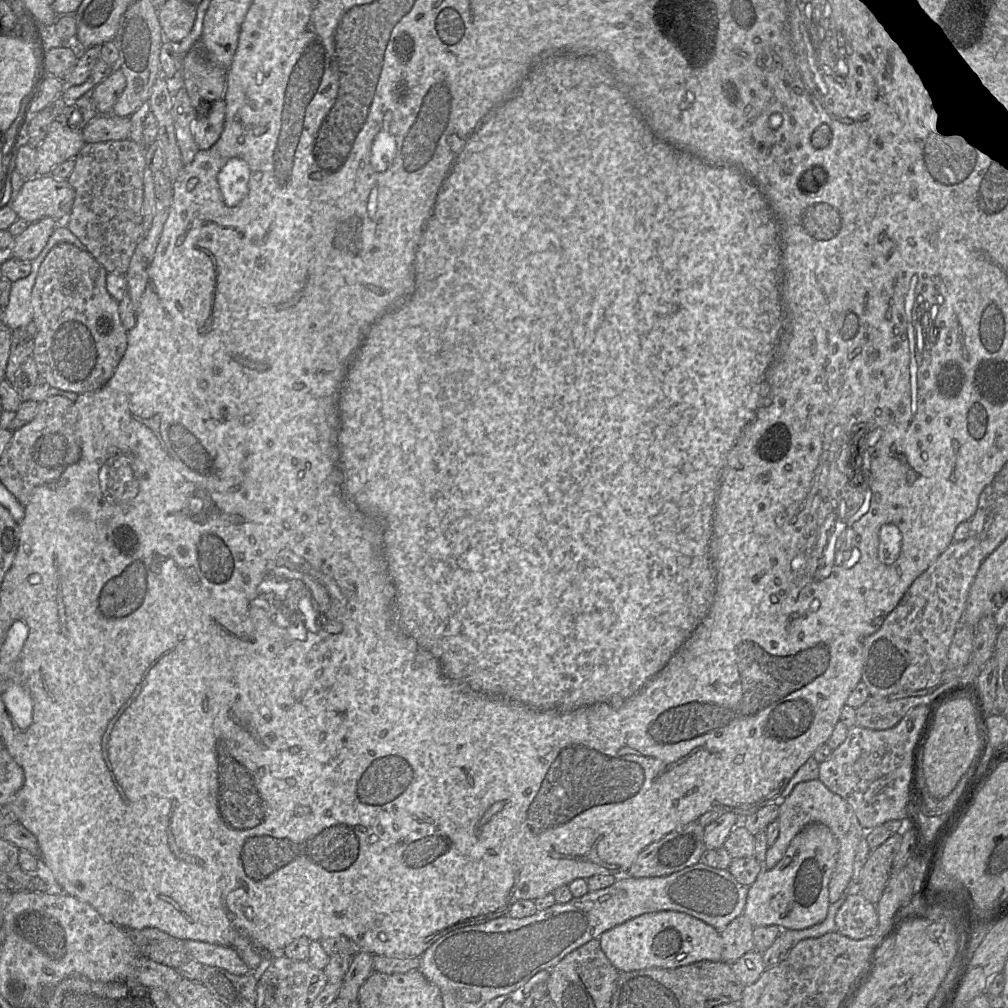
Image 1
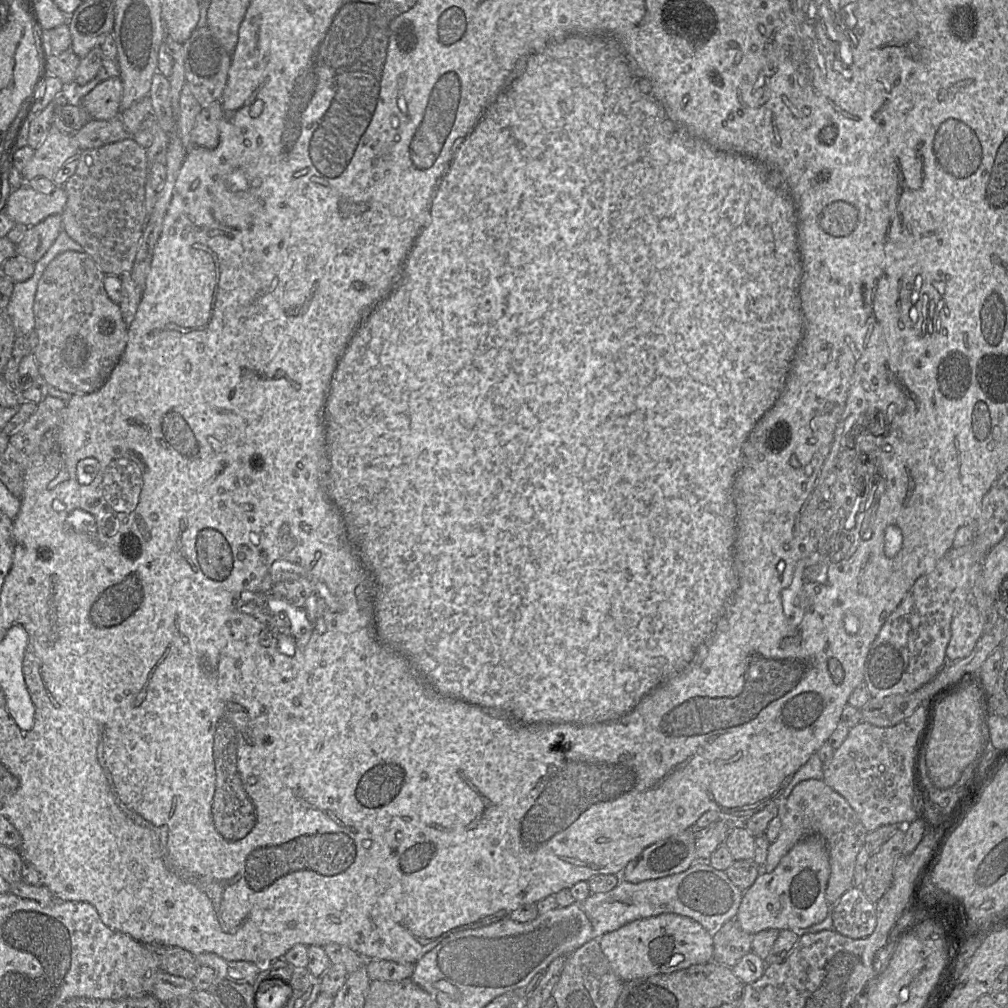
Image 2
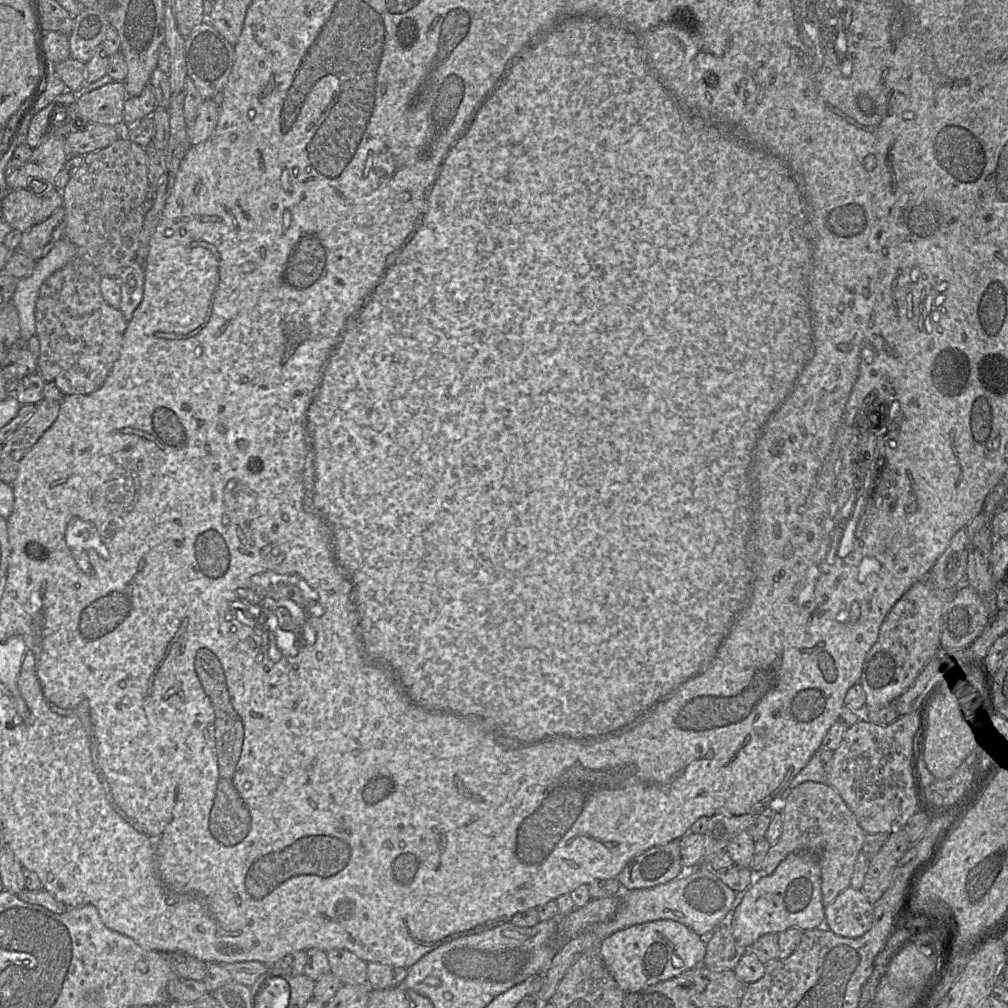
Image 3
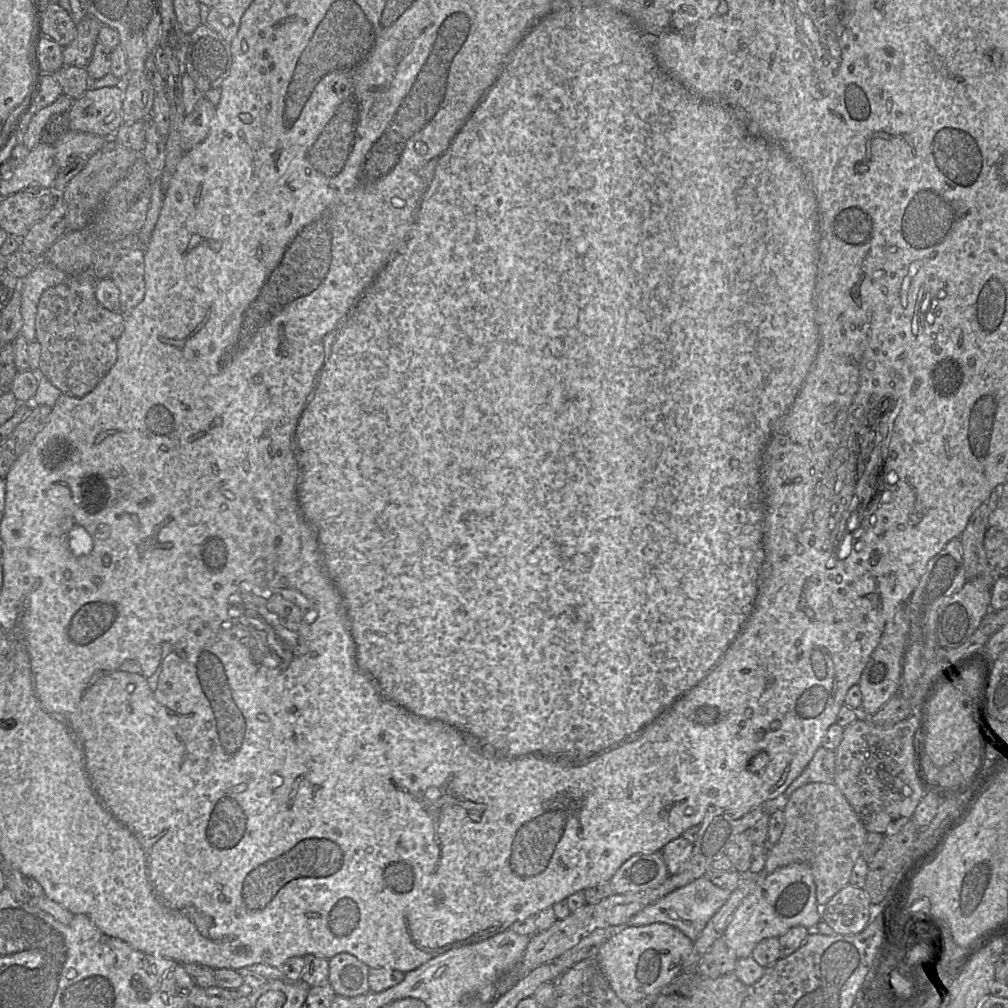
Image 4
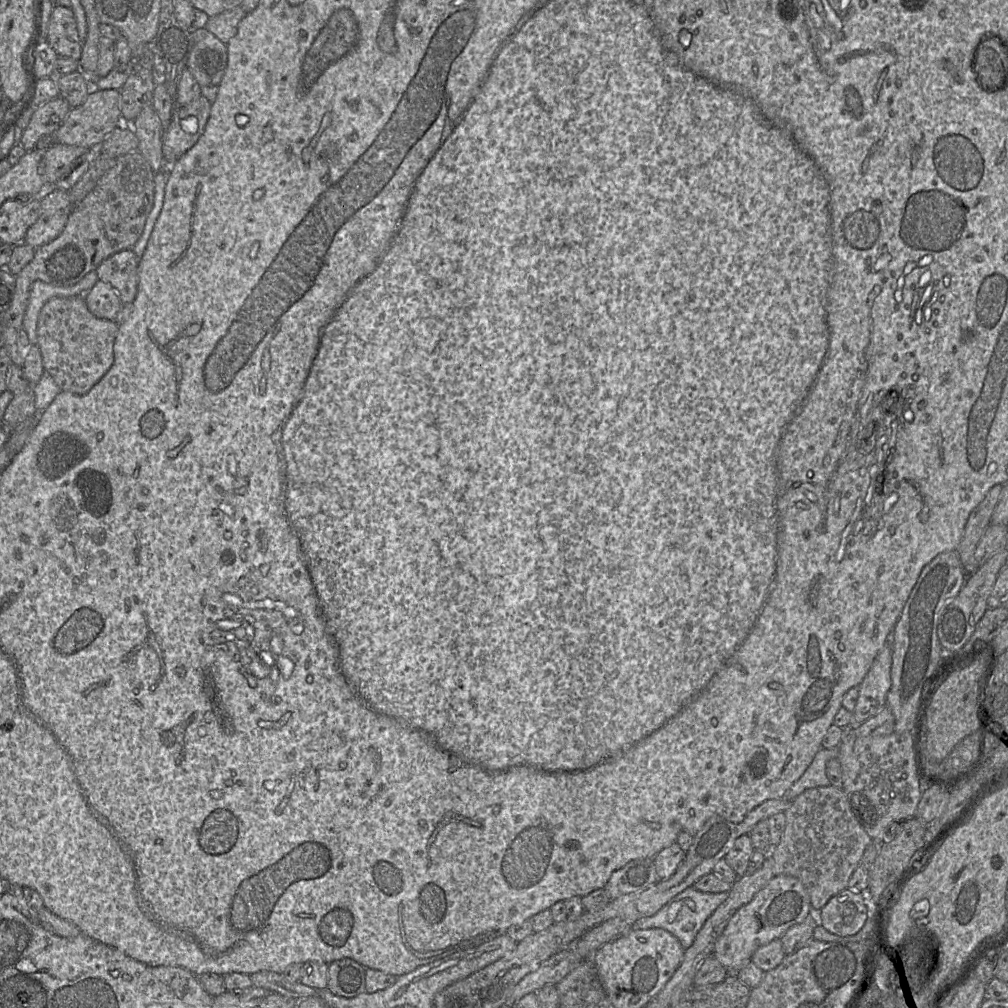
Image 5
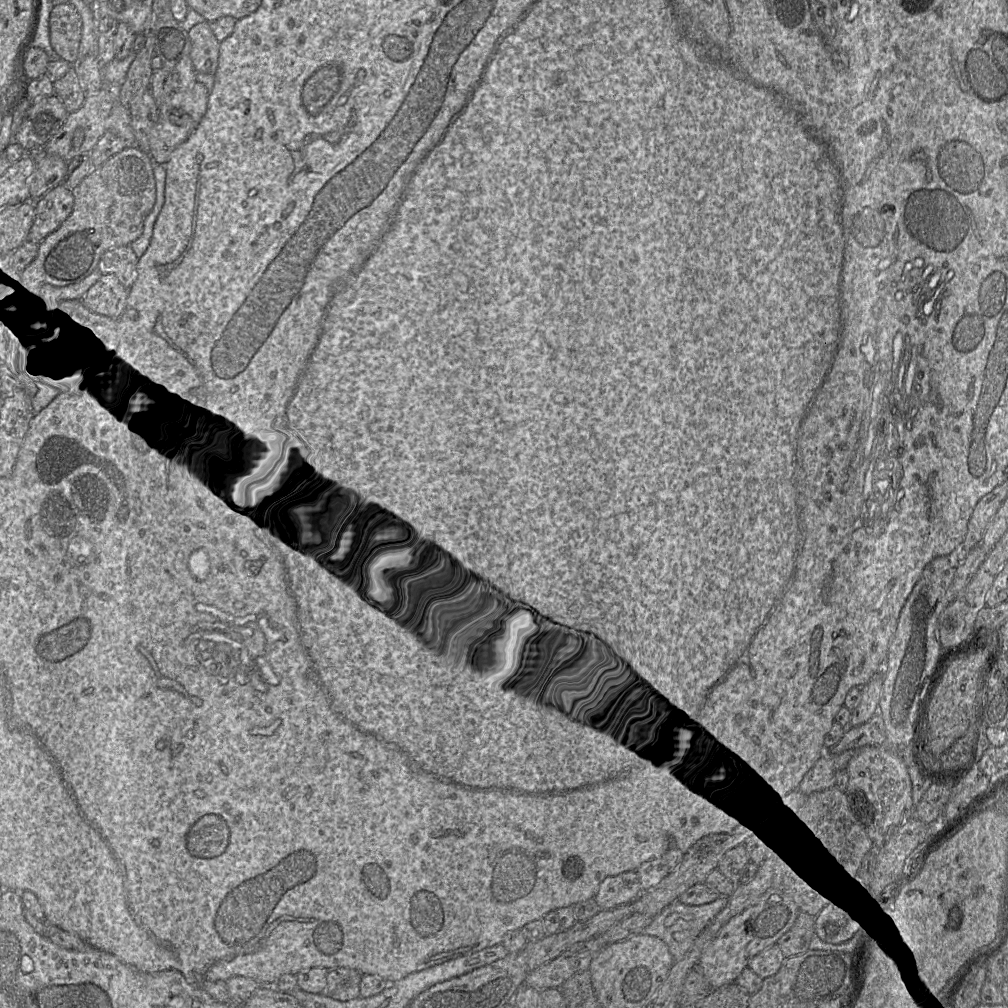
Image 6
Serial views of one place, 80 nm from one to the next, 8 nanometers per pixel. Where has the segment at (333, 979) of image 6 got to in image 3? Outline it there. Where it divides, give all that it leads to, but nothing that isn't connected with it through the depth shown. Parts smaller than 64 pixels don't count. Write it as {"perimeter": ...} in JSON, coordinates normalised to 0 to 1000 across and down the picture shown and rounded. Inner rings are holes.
{"perimeter":[[[329,941],[323,945],[327,963],[340,977],[365,977],[363,953],[343,941]]]}

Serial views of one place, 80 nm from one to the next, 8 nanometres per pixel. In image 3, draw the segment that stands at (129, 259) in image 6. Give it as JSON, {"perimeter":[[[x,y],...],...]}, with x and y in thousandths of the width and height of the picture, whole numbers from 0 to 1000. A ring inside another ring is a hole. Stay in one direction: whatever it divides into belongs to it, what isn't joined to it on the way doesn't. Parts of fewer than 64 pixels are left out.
{"perimeter":[[[135,257],[123,266],[115,276],[120,287],[120,299],[118,308],[126,318],[130,317],[134,307],[142,297],[143,267]]]}

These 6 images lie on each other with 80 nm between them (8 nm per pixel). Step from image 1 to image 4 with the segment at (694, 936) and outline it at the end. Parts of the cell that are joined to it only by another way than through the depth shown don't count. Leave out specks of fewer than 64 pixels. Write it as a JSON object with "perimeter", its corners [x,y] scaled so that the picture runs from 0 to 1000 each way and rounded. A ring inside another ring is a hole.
{"perimeter":[[[661,916],[619,919],[595,938],[591,950],[608,983],[624,998],[651,985],[676,964],[689,958],[688,936],[676,923]]]}

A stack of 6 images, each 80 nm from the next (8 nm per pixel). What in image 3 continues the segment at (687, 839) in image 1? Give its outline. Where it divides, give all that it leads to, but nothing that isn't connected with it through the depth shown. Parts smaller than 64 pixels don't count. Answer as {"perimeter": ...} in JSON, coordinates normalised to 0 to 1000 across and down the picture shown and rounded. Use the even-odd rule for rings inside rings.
{"perimeter":[[[675,832],[649,839],[627,851],[612,868],[621,883],[646,881],[678,867]]]}

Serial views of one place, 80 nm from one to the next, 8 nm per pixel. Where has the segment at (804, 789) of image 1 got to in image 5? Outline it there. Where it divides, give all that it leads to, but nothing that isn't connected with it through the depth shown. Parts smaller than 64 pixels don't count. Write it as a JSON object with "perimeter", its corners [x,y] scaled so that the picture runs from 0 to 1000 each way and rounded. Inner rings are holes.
{"perimeter":[[[824,779],[799,784],[778,806],[780,815],[774,835],[764,842],[768,869],[783,868],[792,871],[804,888],[807,904],[814,904],[828,888],[841,880],[841,875],[852,859],[859,840],[866,834],[845,805],[841,789]]]}

